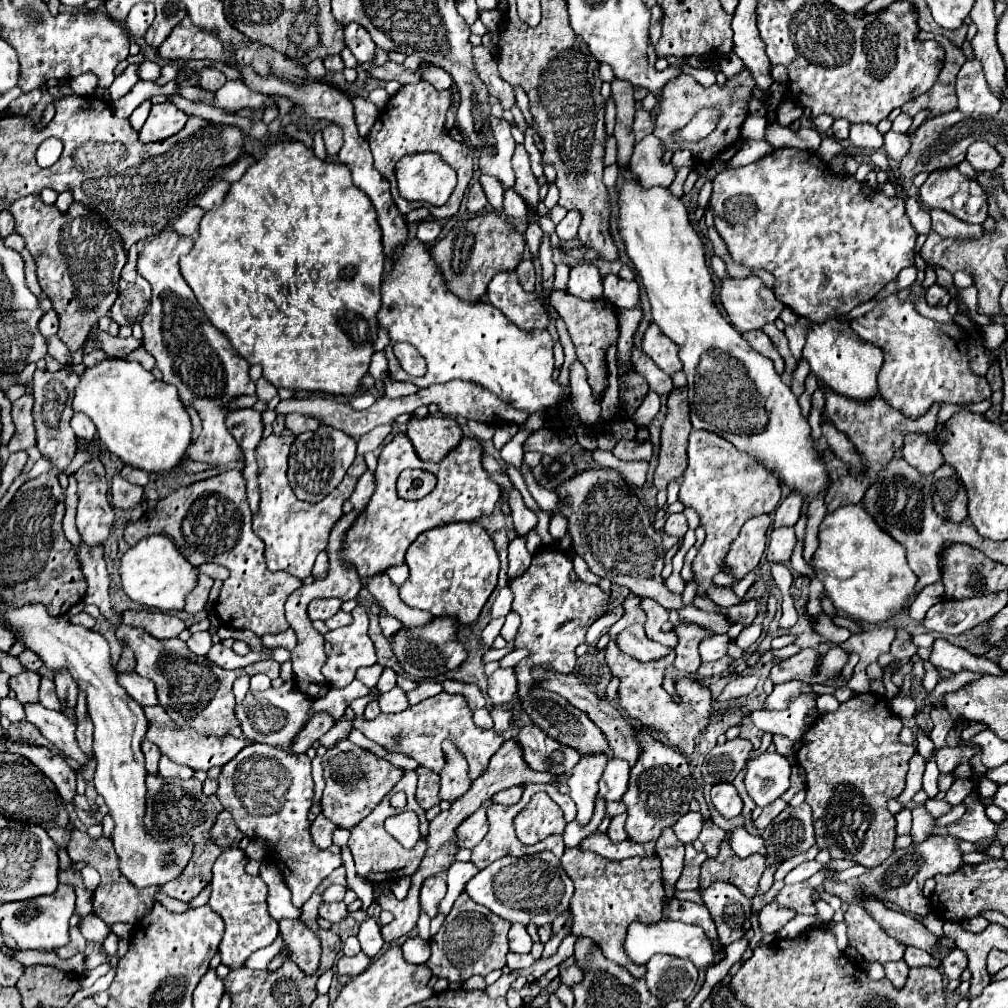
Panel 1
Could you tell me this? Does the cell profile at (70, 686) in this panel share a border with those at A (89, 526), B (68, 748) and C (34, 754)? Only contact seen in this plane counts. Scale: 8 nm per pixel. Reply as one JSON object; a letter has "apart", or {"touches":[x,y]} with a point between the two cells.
{"A":"apart","B":{"touches":[68,717]},"C":"apart"}

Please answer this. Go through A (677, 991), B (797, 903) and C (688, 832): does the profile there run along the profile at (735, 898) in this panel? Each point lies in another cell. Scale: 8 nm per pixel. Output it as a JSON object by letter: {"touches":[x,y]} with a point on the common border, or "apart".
{"A":"apart","B":"apart","C":"apart"}

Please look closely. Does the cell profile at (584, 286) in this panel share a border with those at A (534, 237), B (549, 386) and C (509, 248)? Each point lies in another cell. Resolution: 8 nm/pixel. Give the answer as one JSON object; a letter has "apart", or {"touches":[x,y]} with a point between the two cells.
{"A":"apart","B":"apart","C":"apart"}

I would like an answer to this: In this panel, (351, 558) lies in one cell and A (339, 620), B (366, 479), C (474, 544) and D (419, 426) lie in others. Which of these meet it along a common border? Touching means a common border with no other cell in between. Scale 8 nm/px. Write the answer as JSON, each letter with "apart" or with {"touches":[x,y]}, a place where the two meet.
{"A":"apart","B":{"touches":[371,492]},"C":{"touches":[432,528]},"D":{"touches":[414,449]}}

